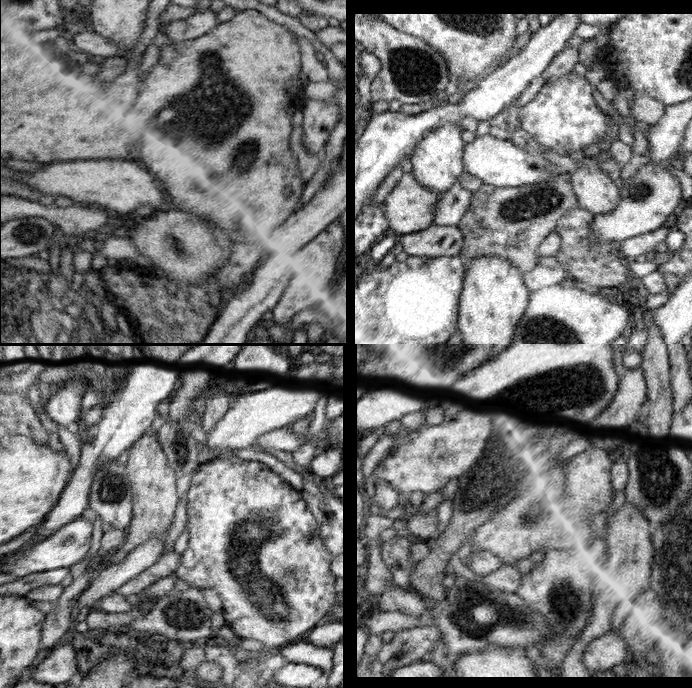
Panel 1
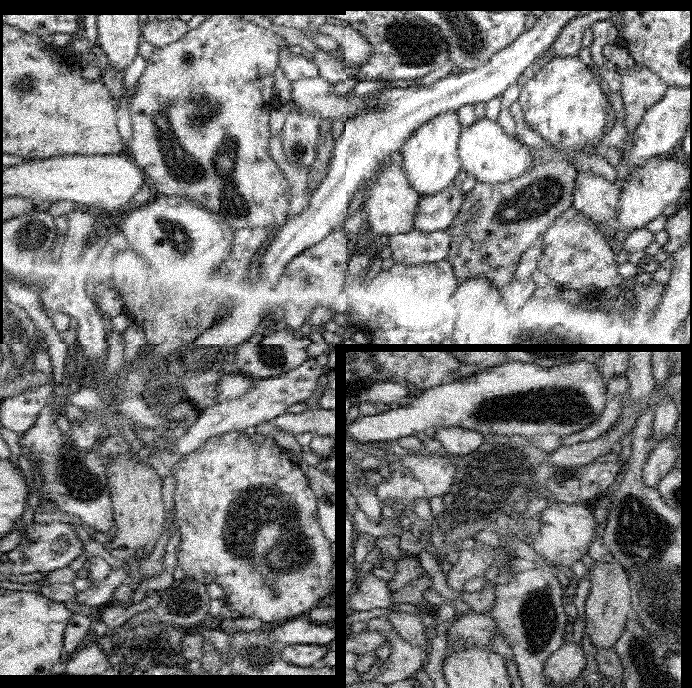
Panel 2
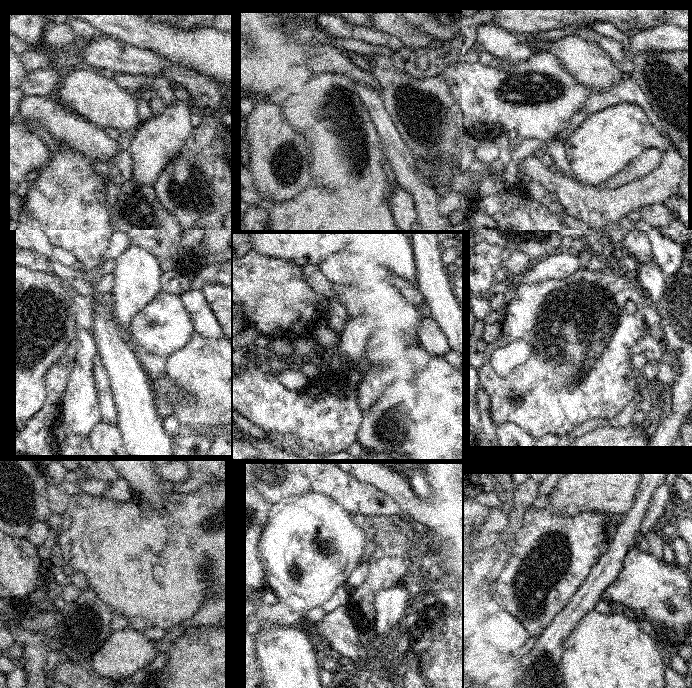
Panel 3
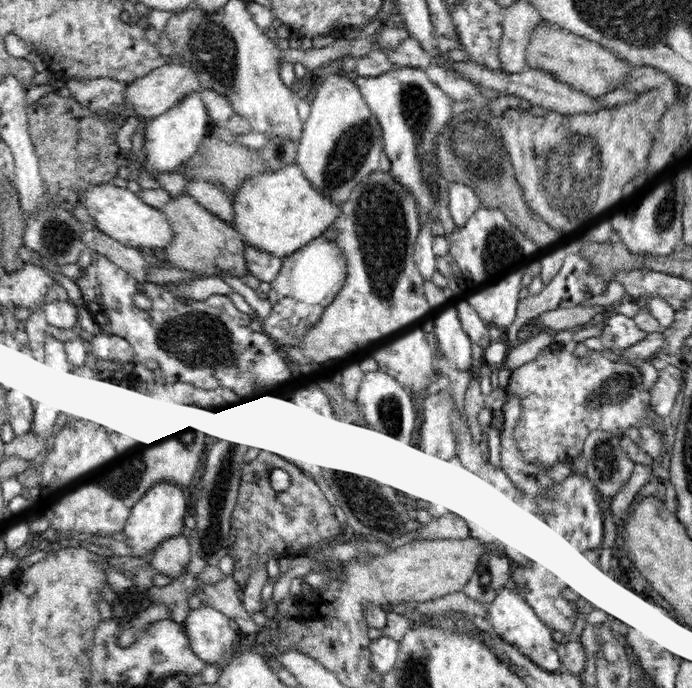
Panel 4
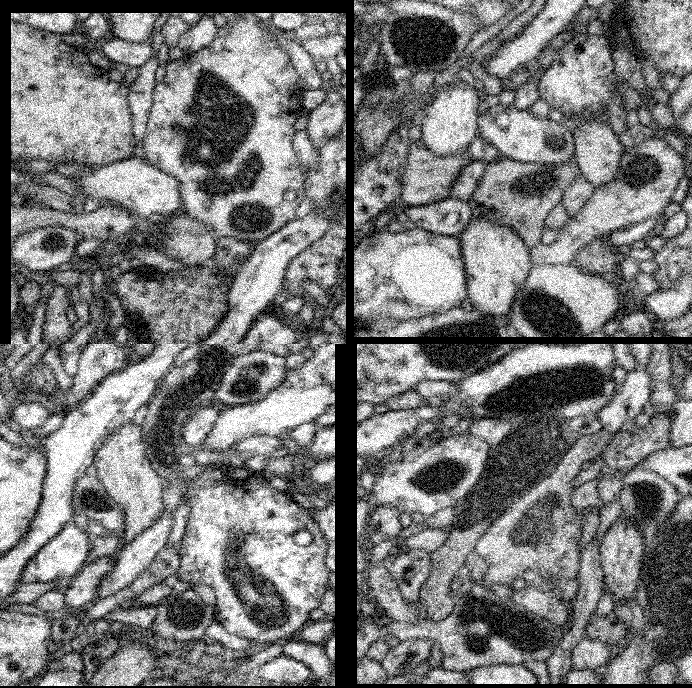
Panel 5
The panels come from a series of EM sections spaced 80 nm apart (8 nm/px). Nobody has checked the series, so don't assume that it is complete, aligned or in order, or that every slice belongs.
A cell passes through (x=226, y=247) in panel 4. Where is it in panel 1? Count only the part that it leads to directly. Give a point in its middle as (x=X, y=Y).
(x=409, y=208)

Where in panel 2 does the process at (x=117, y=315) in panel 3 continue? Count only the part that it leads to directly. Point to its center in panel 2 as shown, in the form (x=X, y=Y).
(x=484, y=149)

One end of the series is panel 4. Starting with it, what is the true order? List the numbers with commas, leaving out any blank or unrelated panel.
4, 5, 1, 2, 3

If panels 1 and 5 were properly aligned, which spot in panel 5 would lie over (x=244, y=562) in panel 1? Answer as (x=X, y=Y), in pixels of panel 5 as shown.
(x=237, y=561)

